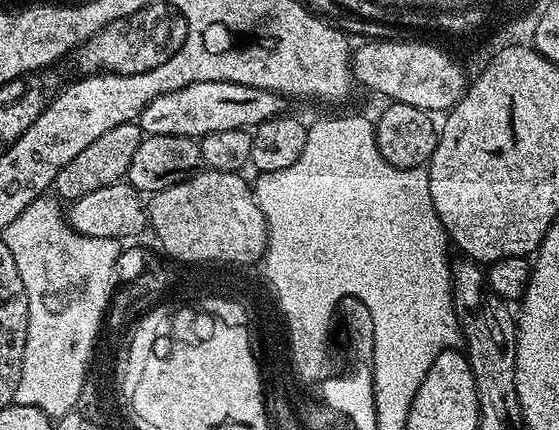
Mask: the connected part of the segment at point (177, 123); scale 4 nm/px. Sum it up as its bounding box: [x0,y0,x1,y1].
[139,81,286,139]

